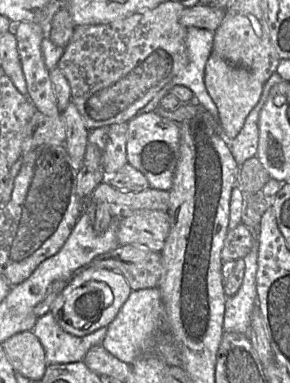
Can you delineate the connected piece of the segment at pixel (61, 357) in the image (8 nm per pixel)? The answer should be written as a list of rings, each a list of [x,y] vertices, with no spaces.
[[[48,312],[37,319],[32,332],[42,344],[46,361],[51,365],[82,362],[92,347],[102,345],[107,328],[76,337],[63,331]]]

